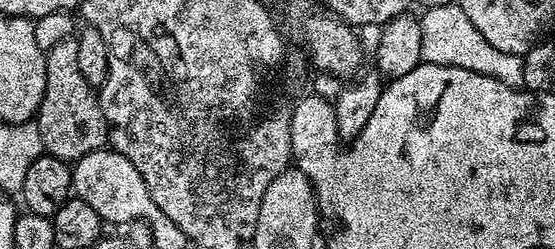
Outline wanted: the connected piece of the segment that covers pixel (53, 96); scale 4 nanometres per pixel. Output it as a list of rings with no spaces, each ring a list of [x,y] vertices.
[[[75,37],[57,43],[46,52],[47,83],[35,124],[48,156],[75,163],[91,151],[104,149],[111,139],[111,126],[103,115],[96,88],[87,83],[79,68],[79,45]]]

